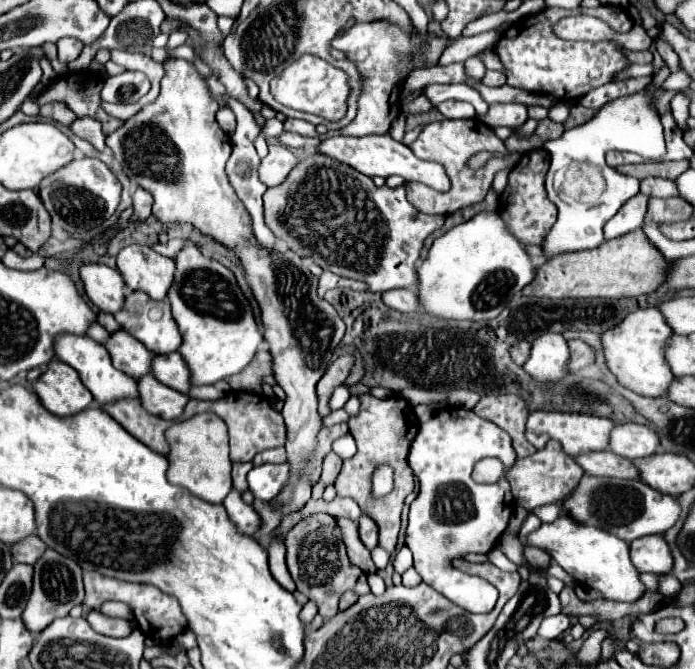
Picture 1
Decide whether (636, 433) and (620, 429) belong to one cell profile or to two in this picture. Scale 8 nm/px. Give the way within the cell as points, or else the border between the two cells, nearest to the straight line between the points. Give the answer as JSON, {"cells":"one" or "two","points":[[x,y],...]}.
{"cells":"one","points":[[627,436]]}

